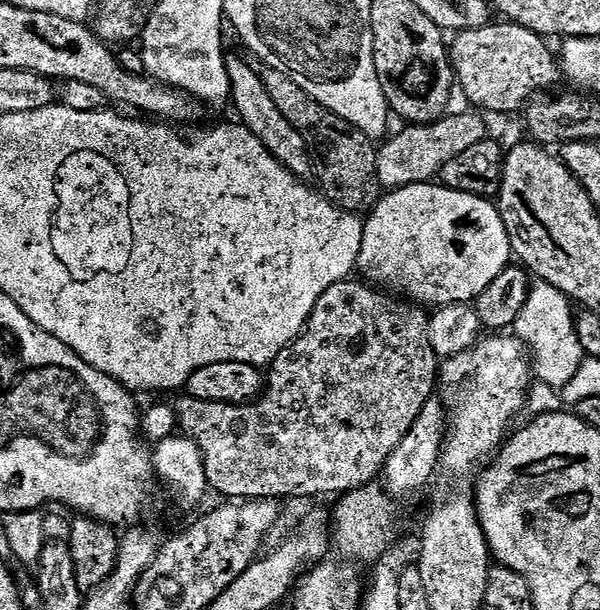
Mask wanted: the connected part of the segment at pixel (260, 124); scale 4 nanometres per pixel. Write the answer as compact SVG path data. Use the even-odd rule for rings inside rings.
M229 55L225 62L225 70L228 75L228 96L232 104L236 107L239 123L266 146L266 150L283 166L286 171L292 173L297 178L307 177L312 171L312 161L308 159L308 151L302 142L302 138L286 118L274 106L270 94L266 90L264 83L260 80L260 75L256 70L252 70L244 61L238 57Z

